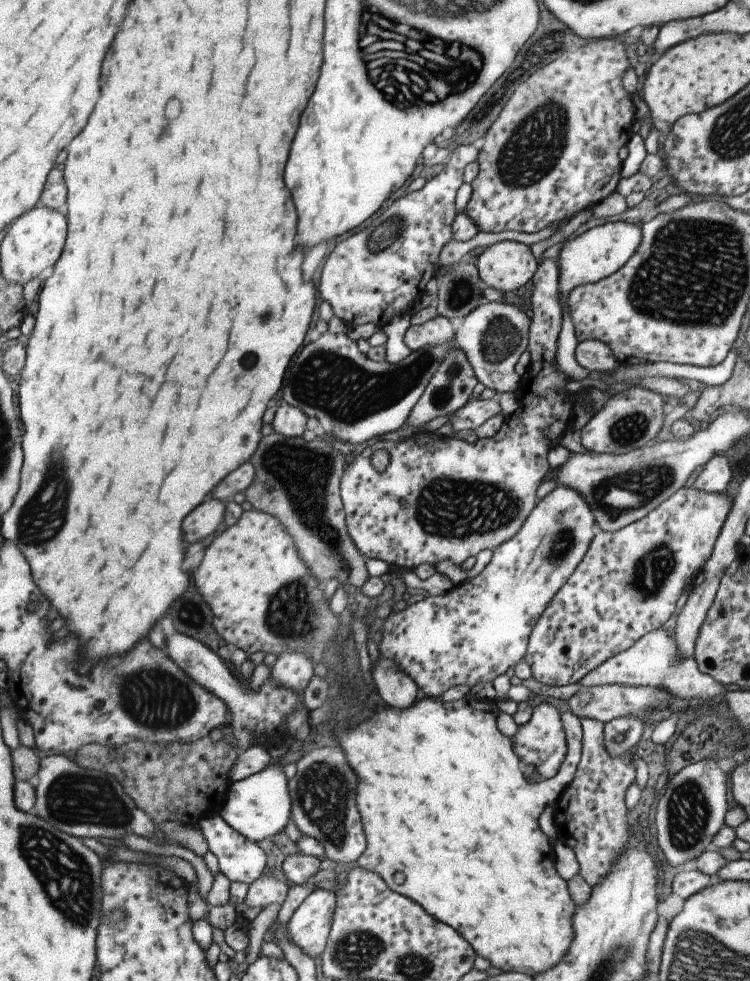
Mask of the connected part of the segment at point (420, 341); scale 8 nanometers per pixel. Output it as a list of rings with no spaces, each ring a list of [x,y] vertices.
[[[441,315],[419,326],[410,326],[402,341],[410,351],[449,345],[454,340],[454,322]]]

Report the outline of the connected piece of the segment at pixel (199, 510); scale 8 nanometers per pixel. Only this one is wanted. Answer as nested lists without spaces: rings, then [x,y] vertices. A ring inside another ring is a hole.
[[[217,500],[201,502],[199,506],[195,506],[191,510],[191,514],[187,514],[181,520],[181,538],[189,544],[207,538],[209,534],[215,532],[217,524],[221,520],[219,518],[221,512],[223,512],[223,506]]]

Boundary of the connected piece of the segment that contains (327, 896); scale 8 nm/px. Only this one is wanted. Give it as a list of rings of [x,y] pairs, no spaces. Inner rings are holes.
[[[314,888],[286,922],[288,937],[312,959],[320,958],[332,921],[336,892]]]

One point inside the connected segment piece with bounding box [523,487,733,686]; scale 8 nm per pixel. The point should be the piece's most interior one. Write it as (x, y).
(627, 583)

